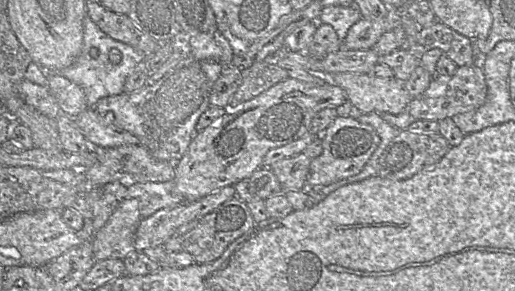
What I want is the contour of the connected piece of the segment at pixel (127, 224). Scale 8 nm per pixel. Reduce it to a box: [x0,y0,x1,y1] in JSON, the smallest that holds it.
[92,199,141,261]

